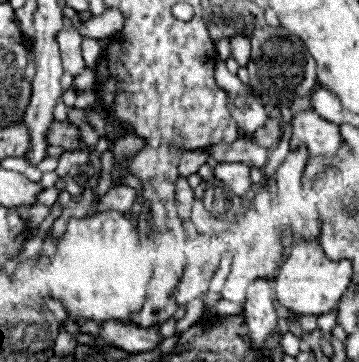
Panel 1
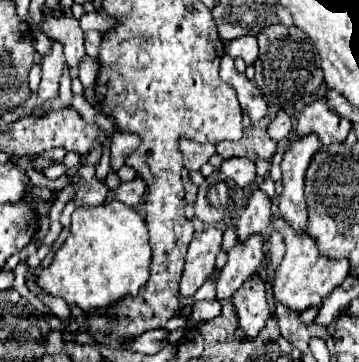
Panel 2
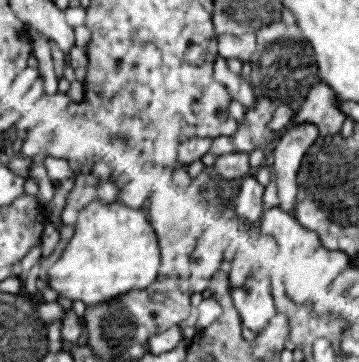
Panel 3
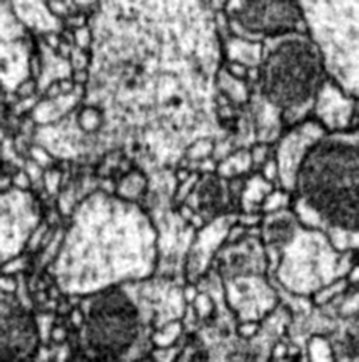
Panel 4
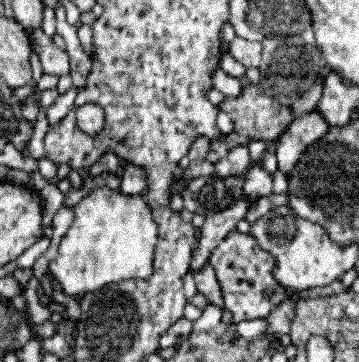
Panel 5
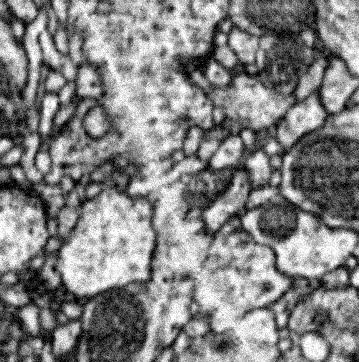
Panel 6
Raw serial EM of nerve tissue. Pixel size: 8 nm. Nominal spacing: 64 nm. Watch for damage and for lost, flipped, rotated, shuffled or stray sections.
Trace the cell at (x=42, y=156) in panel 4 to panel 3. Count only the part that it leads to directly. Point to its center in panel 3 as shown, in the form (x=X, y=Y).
(x=59, y=171)

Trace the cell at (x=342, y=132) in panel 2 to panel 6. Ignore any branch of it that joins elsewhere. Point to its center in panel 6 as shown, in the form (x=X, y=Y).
(x=338, y=85)

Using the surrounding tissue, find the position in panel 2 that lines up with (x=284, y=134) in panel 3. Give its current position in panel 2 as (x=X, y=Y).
(x=289, y=137)

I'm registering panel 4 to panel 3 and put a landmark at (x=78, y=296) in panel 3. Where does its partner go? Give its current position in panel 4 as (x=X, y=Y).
(x=73, y=293)

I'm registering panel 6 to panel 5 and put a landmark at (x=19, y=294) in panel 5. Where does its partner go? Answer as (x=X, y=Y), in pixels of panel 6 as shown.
(x=23, y=300)

